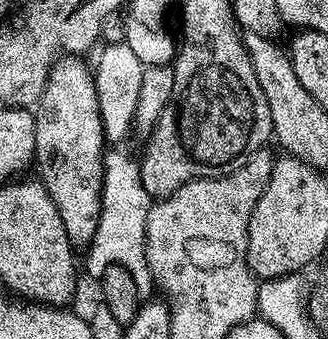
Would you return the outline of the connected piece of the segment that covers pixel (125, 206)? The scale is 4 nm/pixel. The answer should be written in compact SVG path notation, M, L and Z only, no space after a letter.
M120 149L110 150L105 152L102 161L102 208L96 225L96 233L84 251L84 254L86 254L84 271L85 274L87 271L94 277L101 277L109 267L128 269L128 273L132 273L132 281L136 281L136 289L139 295L146 297L149 296L149 291L152 291L152 280L146 260L146 226L148 225L148 213L152 206L152 197L144 189L139 160L137 158L133 159L130 155L125 155L122 151L116 151Z

